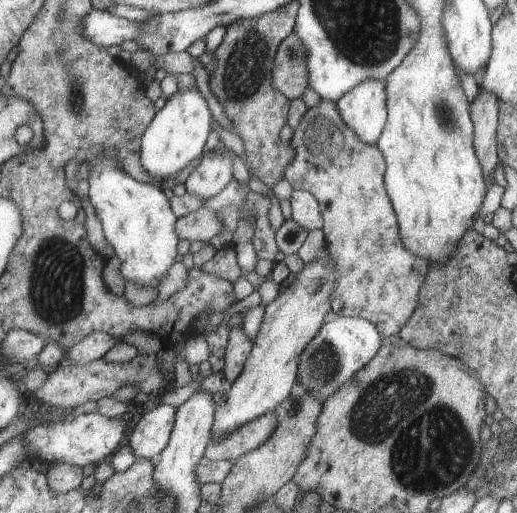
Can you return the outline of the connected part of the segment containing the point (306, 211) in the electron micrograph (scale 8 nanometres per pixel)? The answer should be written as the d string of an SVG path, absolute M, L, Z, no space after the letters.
M294 189L289 201L292 208L291 218L297 224L310 231L321 230L325 226L320 202L311 192Z

